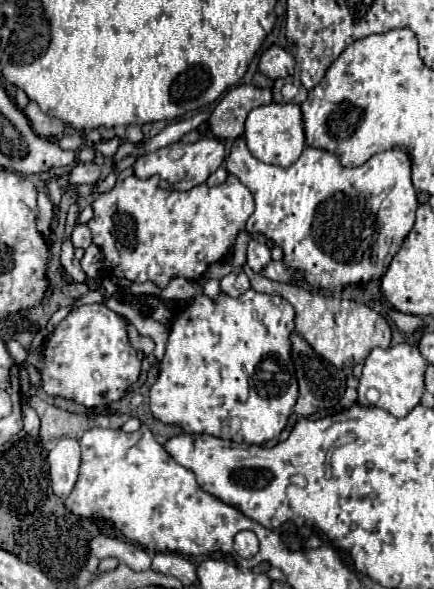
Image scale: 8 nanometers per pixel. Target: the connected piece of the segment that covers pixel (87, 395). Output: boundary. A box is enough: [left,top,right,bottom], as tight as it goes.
[43,303,141,407]

